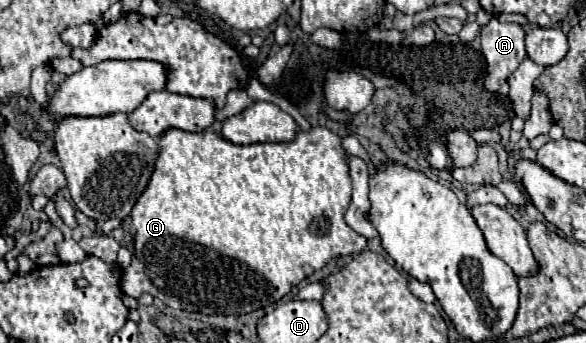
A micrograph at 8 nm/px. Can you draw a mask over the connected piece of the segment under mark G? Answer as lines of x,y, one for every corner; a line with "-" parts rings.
311,126
309,130
297,130
295,140
291,142
275,142
275,144
251,144
237,146
223,140
215,132
185,132
185,130
167,130
159,136
159,158
155,164
155,172
149,180
147,190
139,196
135,208
131,210
131,236
133,236
133,262
123,270
121,290
127,296
139,298
143,292
159,298
165,306
173,310
193,310
205,314
247,314
259,308
267,308
287,296
293,286
303,282
313,272
321,270
329,260
337,256
357,254
367,246
367,238
359,236
345,222
345,208
349,208
351,200
351,176
349,176
349,154
343,150
343,138
331,132
325,126

